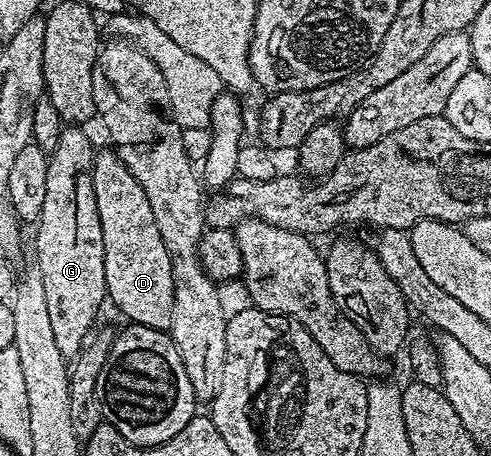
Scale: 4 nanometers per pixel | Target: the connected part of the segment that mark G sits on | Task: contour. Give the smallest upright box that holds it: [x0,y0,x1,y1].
[35,126,106,358]

